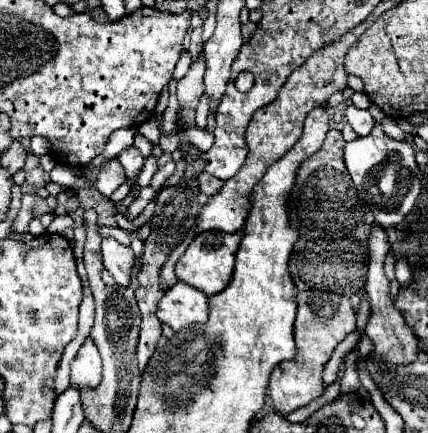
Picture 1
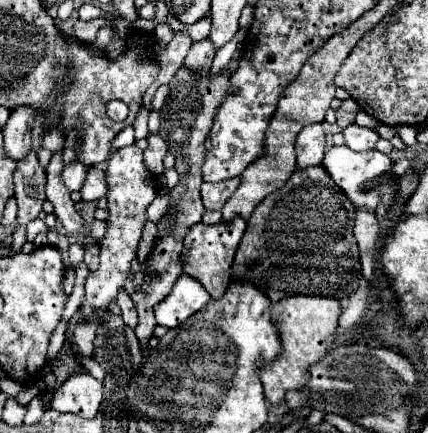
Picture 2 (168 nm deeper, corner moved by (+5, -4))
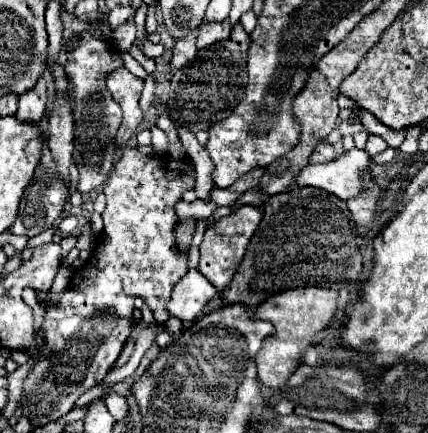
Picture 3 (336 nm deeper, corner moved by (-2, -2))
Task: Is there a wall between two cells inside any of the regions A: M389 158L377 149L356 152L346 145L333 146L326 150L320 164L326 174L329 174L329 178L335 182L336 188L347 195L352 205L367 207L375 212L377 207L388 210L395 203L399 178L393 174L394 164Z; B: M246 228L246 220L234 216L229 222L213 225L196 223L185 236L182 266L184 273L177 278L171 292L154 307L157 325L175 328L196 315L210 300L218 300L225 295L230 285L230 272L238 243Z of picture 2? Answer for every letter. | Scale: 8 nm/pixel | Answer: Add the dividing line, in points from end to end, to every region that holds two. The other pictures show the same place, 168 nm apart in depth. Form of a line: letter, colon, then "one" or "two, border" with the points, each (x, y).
A: one
B: two, border (184, 273), (193, 276), (212, 299)

